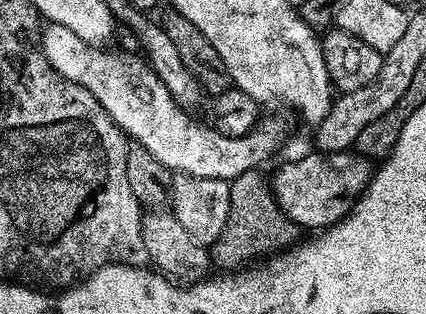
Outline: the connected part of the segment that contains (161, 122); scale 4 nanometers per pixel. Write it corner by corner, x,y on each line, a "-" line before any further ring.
57,22
45,25
45,27
44,35
41,36
40,42
38,41
38,46
44,51
48,63
66,80
77,82
79,86
86,88
86,92
90,92
94,100
102,104
102,108
114,120
114,124
129,135
133,143
146,148
146,151
150,152
159,164
177,175
189,174
199,178
234,179
247,170
257,170
263,167
263,162
279,148
280,141
284,138
283,120
268,118
268,116
261,117
256,129
246,132
246,136
237,138
222,136
211,125
203,126
202,123
195,122
192,119
193,115
178,105
170,96
170,92
166,92
166,84
158,80
158,76
150,69
143,57
129,56
121,52
111,54
111,49
86,44
82,36
74,36
70,28
62,28
62,24

